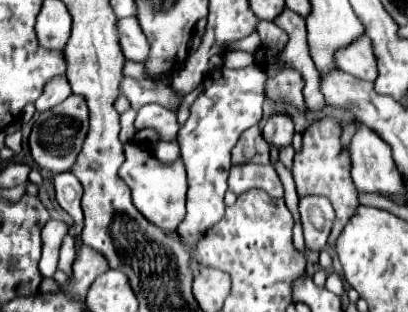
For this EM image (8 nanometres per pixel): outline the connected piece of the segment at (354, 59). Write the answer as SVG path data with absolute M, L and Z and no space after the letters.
M361 35L349 47L339 51L337 65L339 69L343 67L345 73L351 73L357 79L373 83L377 79L377 59L371 47L371 39L367 35Z

